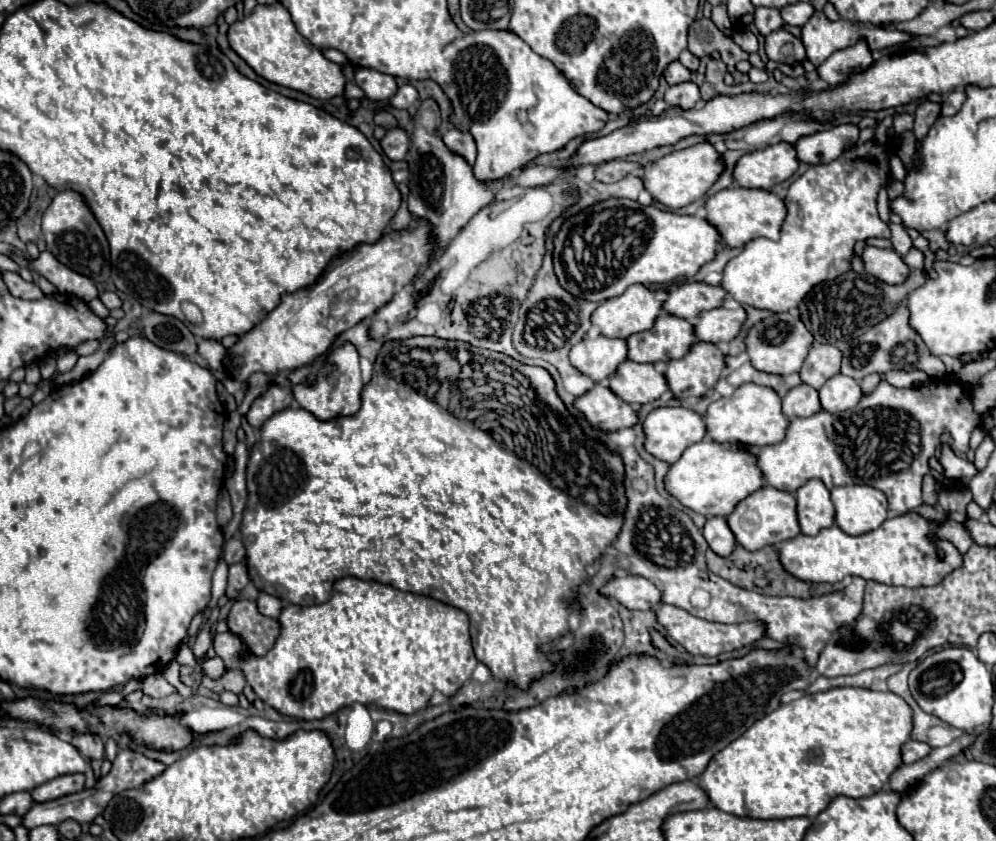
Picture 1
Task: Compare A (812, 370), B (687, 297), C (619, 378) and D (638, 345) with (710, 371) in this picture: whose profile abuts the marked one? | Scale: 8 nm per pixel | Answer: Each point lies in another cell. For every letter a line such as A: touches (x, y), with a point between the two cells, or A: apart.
A: apart
B: apart
C: touches (666, 380)
D: touches (684, 355)

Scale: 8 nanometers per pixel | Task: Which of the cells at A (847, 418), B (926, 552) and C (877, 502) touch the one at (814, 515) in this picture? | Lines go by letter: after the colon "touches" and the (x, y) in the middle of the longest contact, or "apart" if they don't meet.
A: touches (813, 478)
B: touches (817, 533)
C: touches (833, 506)

